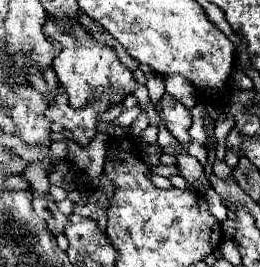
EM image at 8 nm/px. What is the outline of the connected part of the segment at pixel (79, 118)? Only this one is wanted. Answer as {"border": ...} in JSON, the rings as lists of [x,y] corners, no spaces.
{"border":[[[59,86],[57,90],[57,96],[55,96],[55,104],[49,108],[51,112],[51,118],[59,124],[65,126],[65,130],[71,132],[73,140],[79,144],[79,146],[87,146],[93,136],[97,134],[97,114],[105,112],[111,104],[117,104],[123,100],[123,94],[111,94],[111,96],[103,96],[99,98],[95,104],[89,104],[81,110],[75,110],[67,104],[67,94],[65,90]]]}

